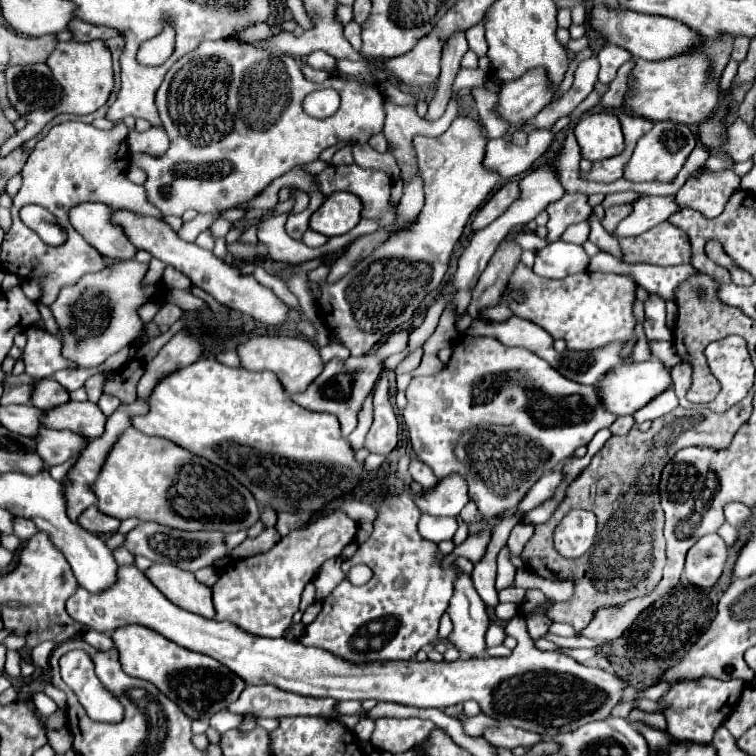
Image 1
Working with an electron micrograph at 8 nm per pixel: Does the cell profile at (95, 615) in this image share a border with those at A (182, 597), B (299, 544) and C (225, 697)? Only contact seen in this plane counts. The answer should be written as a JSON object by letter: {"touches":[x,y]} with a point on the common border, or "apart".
{"A":{"touches":[173,602]},"B":{"touches":[247,631]},"C":{"touches":[184,647]}}

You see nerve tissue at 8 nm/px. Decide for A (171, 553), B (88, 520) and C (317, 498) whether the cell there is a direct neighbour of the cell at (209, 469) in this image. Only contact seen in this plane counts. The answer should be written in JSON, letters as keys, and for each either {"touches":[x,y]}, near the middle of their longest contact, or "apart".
{"A":{"touches":[181,529]},"B":{"touches":[107,514]},"C":{"touches":[203,458]}}

